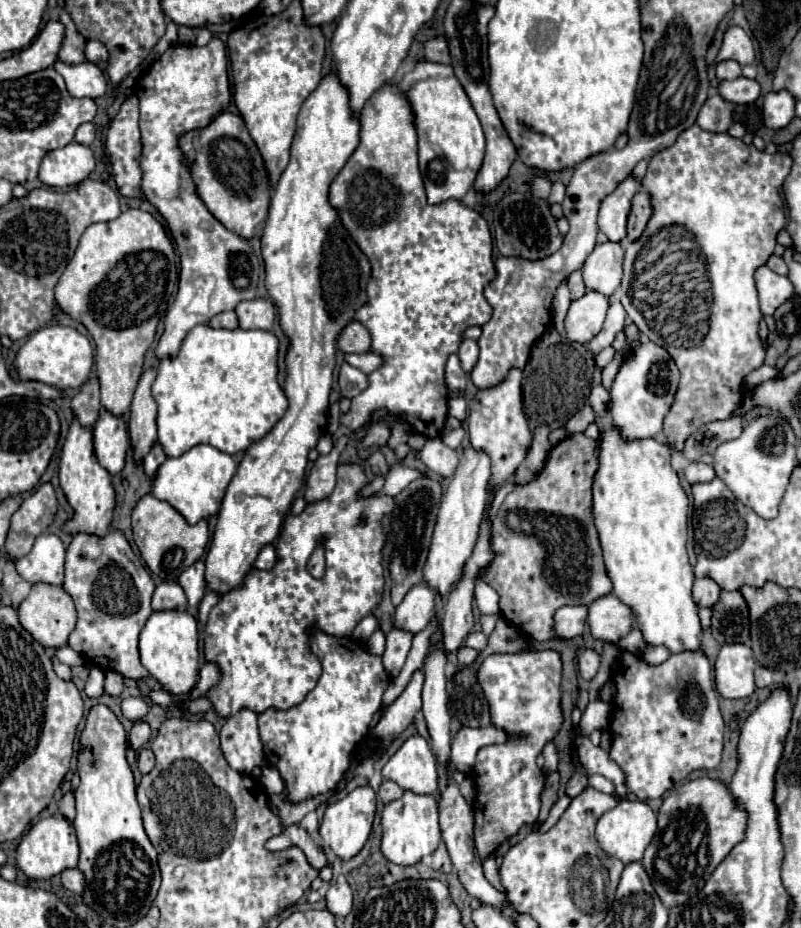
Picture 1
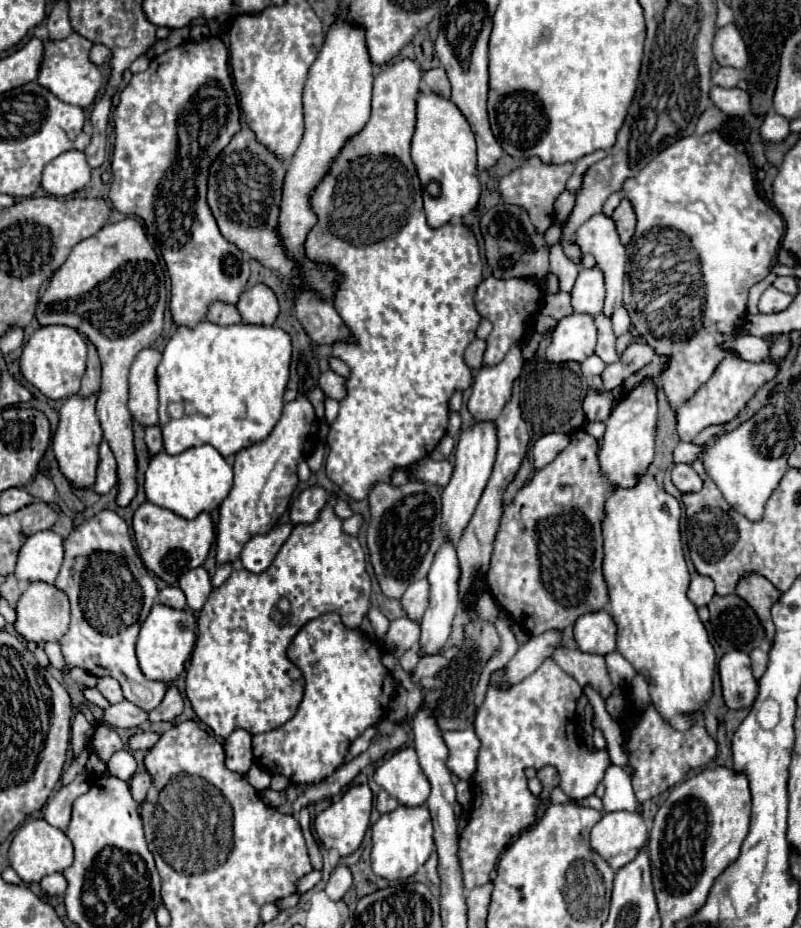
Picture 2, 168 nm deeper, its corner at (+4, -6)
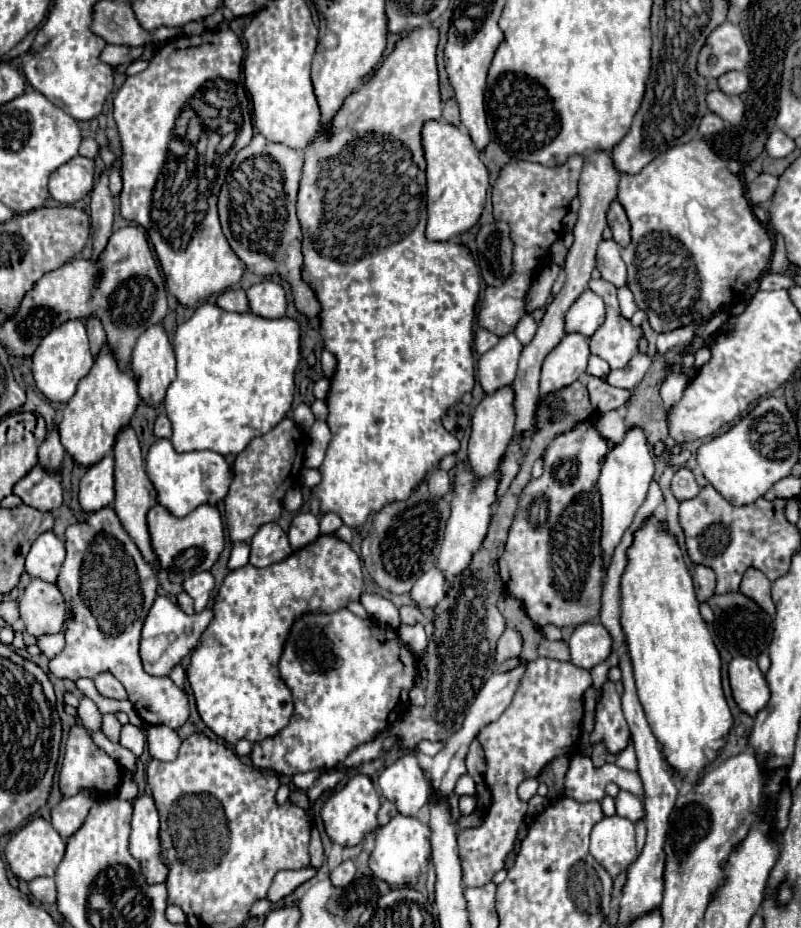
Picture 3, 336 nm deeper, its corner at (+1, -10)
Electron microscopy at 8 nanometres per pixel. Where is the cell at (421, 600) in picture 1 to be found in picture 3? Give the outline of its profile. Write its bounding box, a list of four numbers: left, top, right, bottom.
[410,567,446,609]

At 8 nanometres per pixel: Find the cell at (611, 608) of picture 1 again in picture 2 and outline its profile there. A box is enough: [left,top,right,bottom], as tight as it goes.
[573,611,617,655]

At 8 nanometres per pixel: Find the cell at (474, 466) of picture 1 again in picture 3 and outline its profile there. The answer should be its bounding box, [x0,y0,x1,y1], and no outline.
[468,387,514,481]

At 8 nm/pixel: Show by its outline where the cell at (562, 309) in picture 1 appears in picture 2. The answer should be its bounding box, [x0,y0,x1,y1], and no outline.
[551,243,579,291]

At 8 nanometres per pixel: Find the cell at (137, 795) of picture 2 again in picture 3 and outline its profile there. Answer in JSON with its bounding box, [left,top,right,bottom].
[130,793,168,883]

